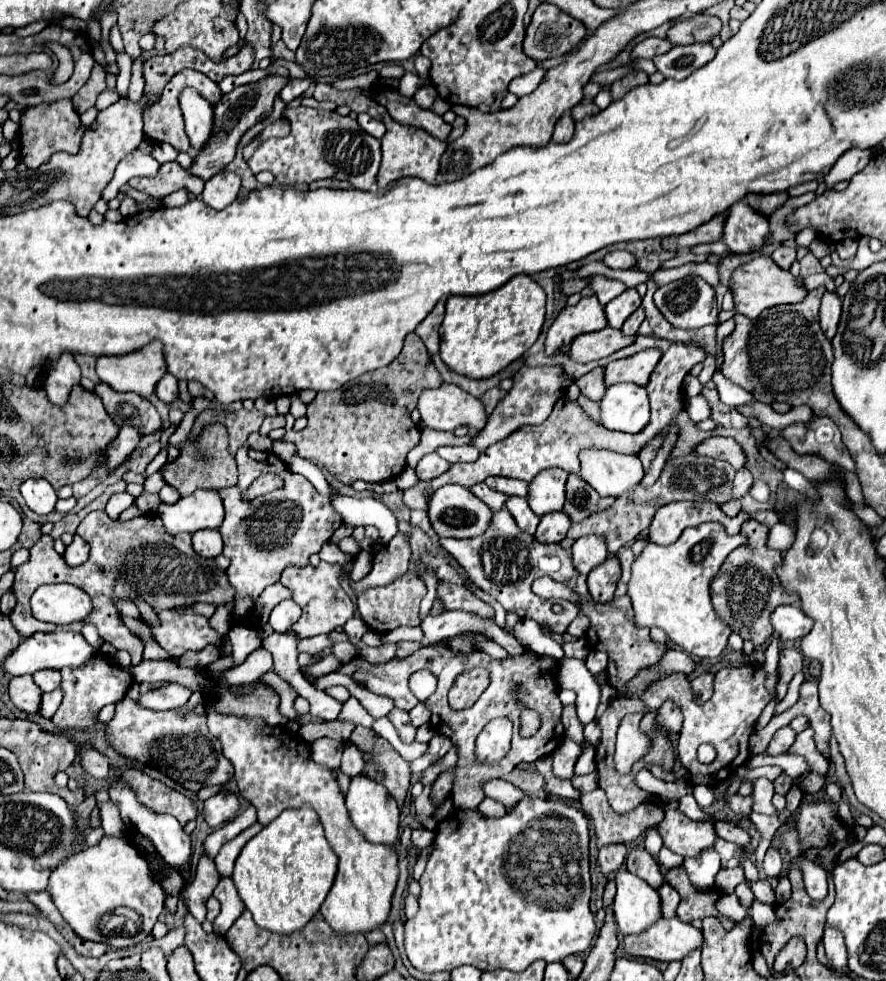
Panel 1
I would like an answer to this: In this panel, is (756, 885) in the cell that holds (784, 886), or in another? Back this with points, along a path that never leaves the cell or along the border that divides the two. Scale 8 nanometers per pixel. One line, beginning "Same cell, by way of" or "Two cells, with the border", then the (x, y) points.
Two cells, with the border (774, 884), (774, 893), (776, 896), (775, 905)

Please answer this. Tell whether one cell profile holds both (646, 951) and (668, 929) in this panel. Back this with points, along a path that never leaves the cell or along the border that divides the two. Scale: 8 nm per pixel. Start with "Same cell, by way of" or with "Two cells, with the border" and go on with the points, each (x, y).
Same cell, by way of (664, 944)

